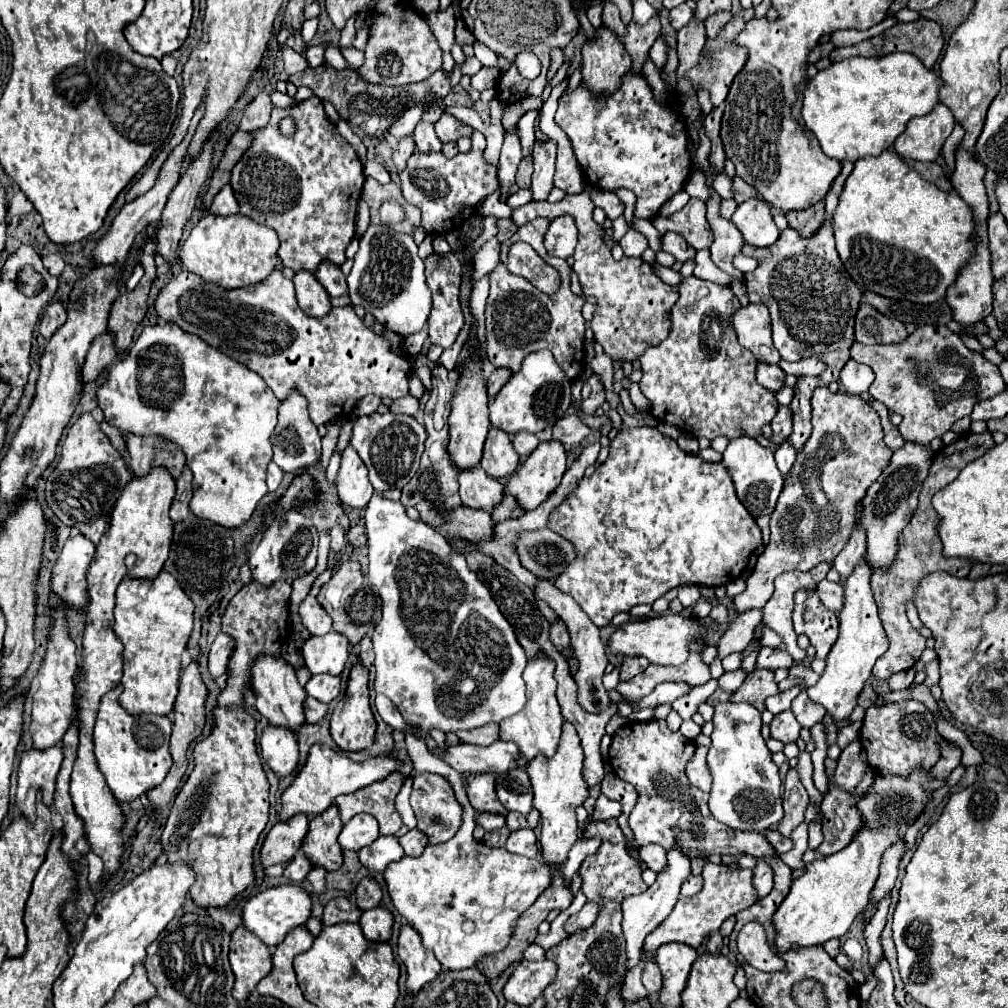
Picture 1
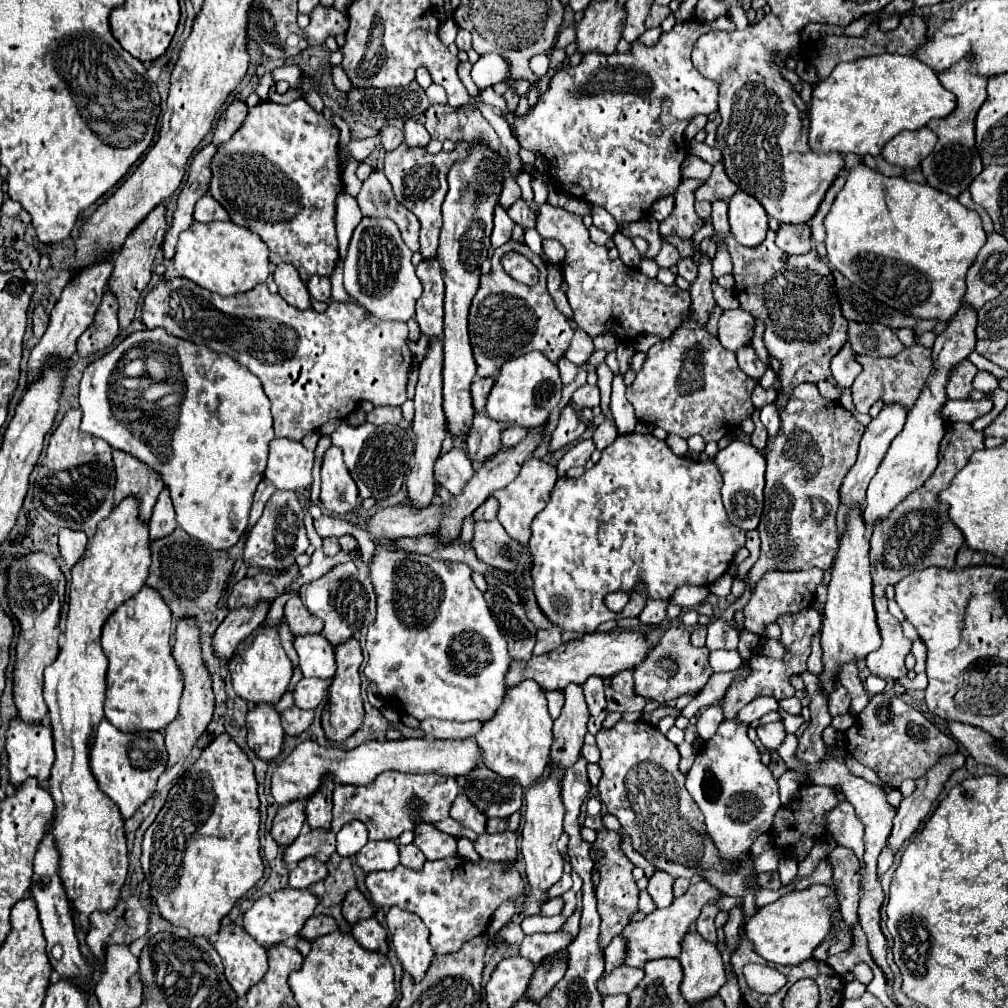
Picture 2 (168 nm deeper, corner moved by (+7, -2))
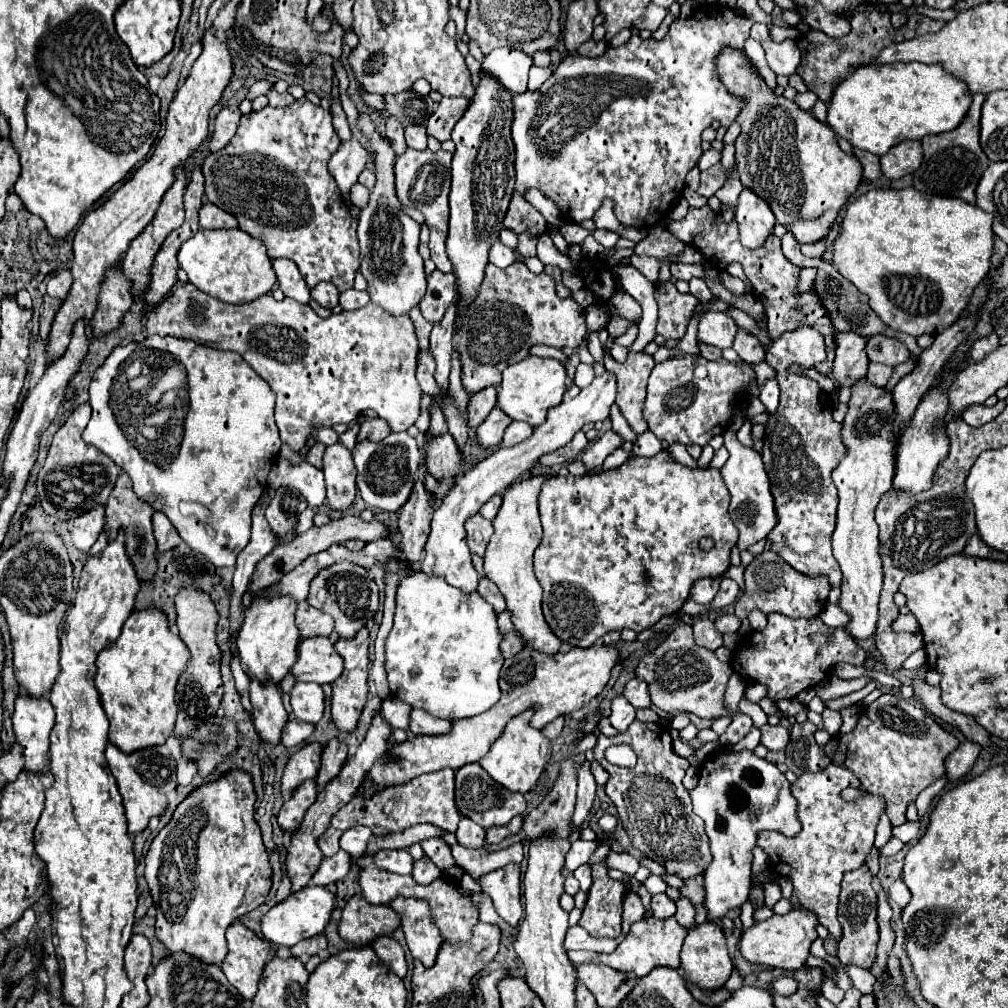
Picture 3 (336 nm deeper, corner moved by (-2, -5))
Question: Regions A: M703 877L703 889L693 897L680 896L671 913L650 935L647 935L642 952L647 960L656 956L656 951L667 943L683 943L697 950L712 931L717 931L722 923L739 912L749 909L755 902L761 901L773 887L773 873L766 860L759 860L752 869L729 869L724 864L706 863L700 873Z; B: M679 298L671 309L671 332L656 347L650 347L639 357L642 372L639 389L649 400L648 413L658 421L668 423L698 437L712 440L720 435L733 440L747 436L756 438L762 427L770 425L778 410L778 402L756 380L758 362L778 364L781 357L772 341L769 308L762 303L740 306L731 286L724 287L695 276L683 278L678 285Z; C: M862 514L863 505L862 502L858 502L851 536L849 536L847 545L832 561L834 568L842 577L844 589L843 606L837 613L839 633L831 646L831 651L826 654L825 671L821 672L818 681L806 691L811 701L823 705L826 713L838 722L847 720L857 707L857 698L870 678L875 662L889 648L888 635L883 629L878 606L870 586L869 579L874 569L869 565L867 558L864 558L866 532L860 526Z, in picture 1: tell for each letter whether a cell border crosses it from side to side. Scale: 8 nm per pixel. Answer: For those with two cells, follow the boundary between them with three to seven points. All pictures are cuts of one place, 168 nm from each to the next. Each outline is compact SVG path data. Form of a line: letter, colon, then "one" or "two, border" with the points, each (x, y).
A: two, border (752, 870), (752, 882), (755, 891), (754, 899), (756, 901)
B: two, border (740, 307), (732, 314), (732, 328), (736, 339), (758, 361)
C: two, border (863, 558), (854, 566), (843, 582)

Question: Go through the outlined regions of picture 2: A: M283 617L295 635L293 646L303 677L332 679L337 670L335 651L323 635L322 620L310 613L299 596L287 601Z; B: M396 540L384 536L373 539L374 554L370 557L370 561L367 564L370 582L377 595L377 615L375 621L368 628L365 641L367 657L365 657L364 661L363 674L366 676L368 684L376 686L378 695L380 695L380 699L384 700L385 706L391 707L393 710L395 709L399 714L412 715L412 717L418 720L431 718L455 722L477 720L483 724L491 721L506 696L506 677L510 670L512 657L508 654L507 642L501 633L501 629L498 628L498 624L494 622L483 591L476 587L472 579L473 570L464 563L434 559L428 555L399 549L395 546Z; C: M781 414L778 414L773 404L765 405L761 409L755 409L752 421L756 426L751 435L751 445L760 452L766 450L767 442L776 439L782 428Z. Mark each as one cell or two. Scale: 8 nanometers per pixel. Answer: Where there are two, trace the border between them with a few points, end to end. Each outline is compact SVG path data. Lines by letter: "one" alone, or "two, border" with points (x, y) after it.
A: two, border (322, 632), (302, 634), (295, 637)
B: one
C: two, border (761, 409), (759, 411), (759, 420), (765, 427), (767, 437), (770, 440)

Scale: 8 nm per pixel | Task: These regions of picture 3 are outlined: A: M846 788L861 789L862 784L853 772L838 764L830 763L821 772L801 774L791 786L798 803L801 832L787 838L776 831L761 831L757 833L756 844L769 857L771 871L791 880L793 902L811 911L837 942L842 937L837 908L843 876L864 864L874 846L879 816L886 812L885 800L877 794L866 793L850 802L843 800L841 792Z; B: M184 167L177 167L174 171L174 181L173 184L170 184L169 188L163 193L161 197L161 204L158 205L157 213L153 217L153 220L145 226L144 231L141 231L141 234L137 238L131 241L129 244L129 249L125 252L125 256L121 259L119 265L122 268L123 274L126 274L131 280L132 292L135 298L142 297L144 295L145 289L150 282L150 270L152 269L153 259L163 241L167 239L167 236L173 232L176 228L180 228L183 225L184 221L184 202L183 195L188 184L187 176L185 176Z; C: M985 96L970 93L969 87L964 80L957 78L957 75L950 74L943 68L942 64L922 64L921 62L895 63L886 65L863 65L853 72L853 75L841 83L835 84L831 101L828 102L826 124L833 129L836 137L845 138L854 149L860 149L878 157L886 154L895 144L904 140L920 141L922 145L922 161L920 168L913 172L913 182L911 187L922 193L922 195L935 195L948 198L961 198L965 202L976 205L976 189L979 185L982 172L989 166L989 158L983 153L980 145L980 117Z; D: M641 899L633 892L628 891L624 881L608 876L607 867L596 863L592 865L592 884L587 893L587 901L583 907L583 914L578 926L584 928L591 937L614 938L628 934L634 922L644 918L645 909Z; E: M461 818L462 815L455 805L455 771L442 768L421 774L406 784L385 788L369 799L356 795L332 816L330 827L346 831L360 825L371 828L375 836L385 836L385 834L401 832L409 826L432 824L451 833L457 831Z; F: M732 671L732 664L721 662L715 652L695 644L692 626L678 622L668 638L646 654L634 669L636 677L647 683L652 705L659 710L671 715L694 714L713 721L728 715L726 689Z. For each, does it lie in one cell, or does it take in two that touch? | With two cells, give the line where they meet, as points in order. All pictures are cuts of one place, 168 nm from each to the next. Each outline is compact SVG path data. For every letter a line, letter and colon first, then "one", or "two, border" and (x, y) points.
A: one
B: one
C: two, border (971, 93), (970, 105), (955, 127), (942, 133), (925, 135), (919, 140)
D: two, border (628, 891), (622, 899), (622, 934)
E: one
F: one

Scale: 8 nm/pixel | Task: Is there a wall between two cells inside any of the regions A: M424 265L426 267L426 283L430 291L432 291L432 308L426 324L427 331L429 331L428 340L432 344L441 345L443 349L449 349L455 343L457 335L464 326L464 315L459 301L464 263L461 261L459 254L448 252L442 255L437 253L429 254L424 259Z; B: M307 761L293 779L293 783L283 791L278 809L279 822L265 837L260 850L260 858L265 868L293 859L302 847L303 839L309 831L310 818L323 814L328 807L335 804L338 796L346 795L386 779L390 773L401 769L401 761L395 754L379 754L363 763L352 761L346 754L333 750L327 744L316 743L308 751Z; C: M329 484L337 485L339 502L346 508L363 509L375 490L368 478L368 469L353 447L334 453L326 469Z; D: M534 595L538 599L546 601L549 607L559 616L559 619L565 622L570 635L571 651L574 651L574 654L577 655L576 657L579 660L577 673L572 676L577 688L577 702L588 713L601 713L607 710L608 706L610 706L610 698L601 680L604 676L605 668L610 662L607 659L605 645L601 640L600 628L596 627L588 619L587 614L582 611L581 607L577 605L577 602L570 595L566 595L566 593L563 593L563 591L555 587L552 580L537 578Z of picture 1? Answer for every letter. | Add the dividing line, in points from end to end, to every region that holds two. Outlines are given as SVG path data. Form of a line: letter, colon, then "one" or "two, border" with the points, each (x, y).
A: one
B: two, border (309, 818), (305, 814), (298, 813), (285, 820), (280, 820)
C: two, border (342, 452), (340, 454), (340, 465), (334, 479), (335, 482)
D: one

